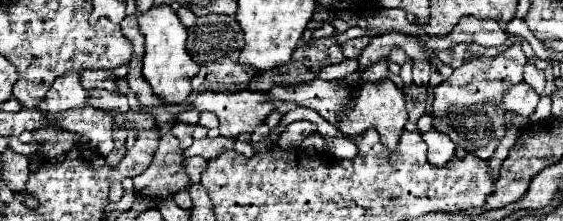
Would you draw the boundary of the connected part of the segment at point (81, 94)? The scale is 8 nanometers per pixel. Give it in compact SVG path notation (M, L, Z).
M67 73L57 77L47 91L47 97L37 105L45 113L61 113L89 103L89 89L81 83L81 73Z

